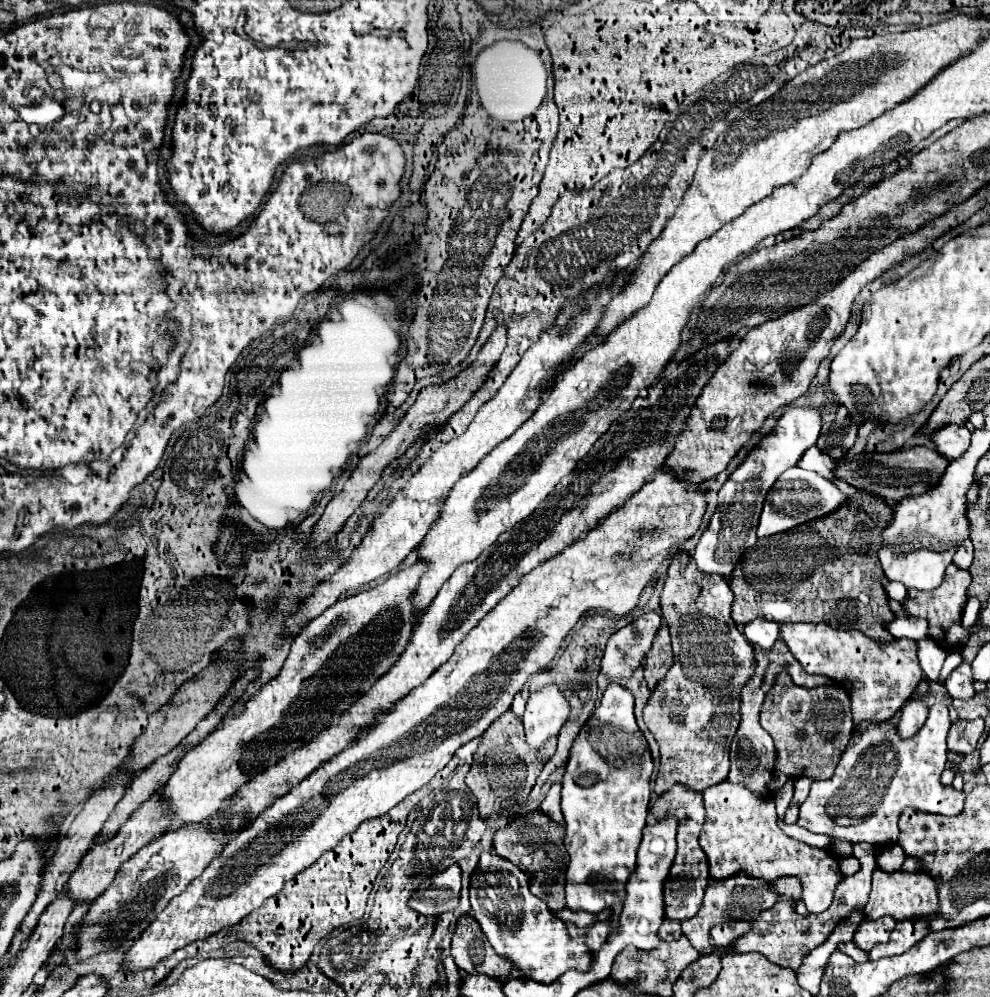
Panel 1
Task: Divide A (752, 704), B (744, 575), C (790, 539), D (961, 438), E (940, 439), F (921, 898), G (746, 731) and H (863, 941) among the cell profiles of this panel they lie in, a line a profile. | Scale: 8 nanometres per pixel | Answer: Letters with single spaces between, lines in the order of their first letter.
A G
B C
D E
F
H

